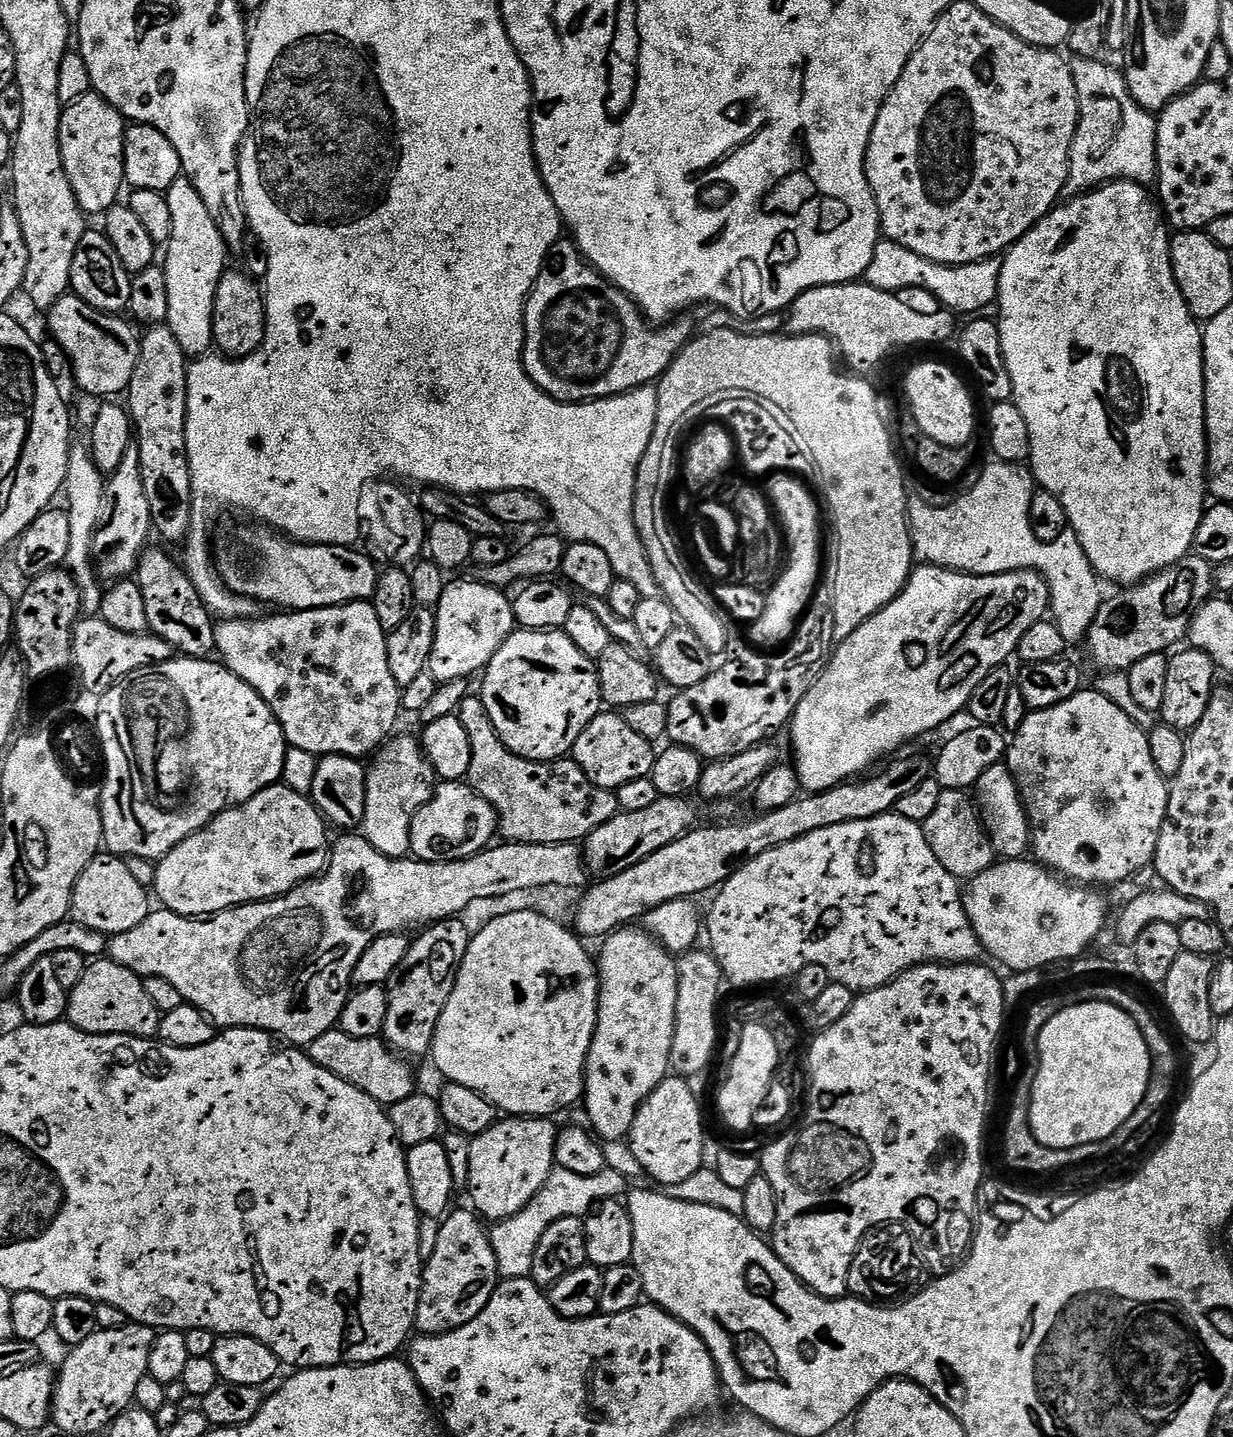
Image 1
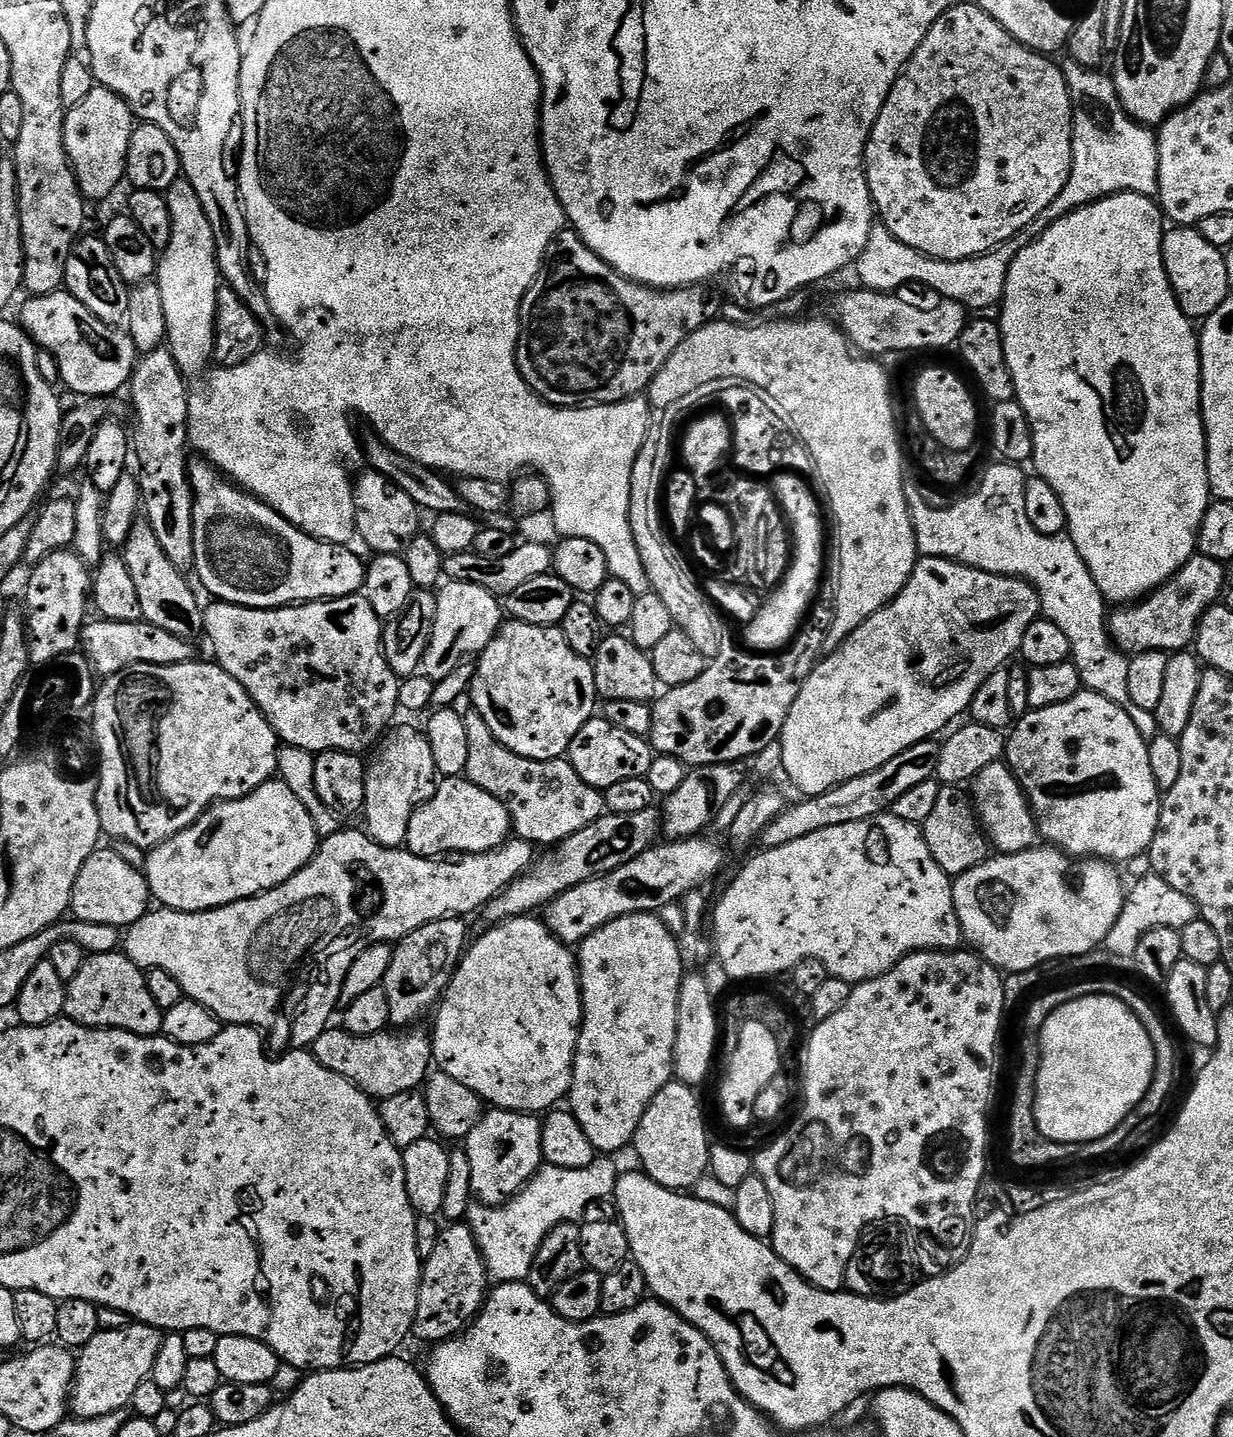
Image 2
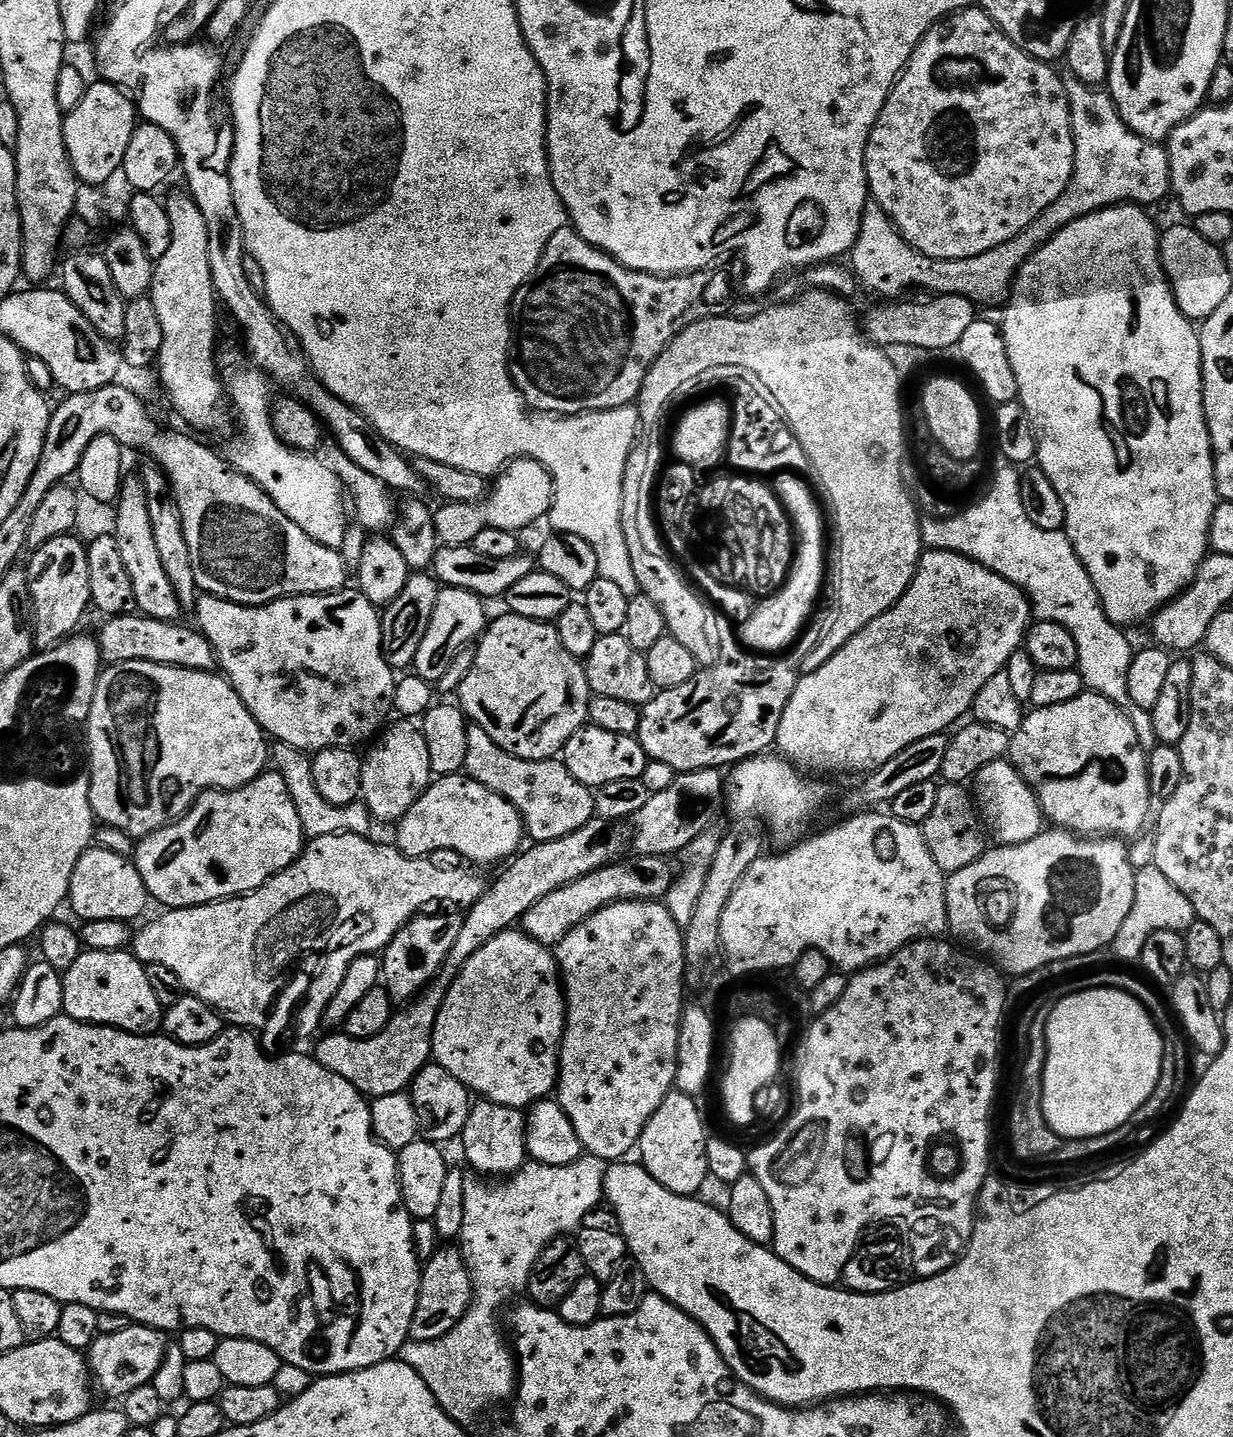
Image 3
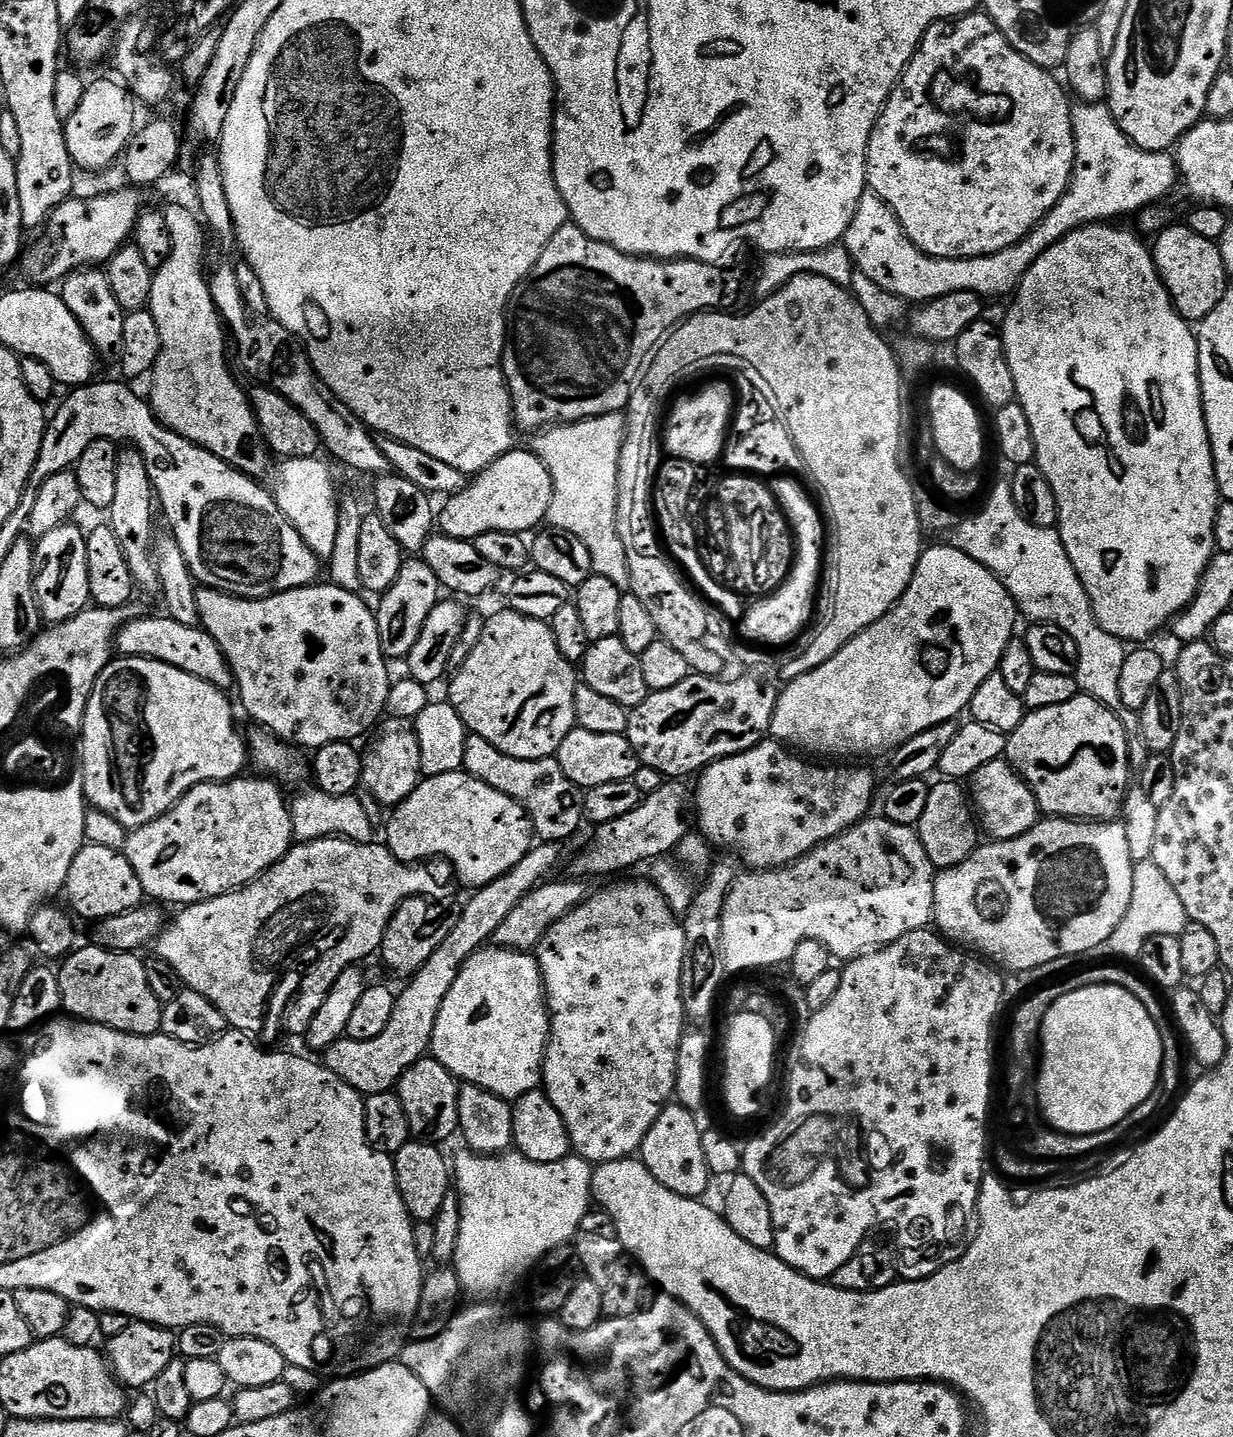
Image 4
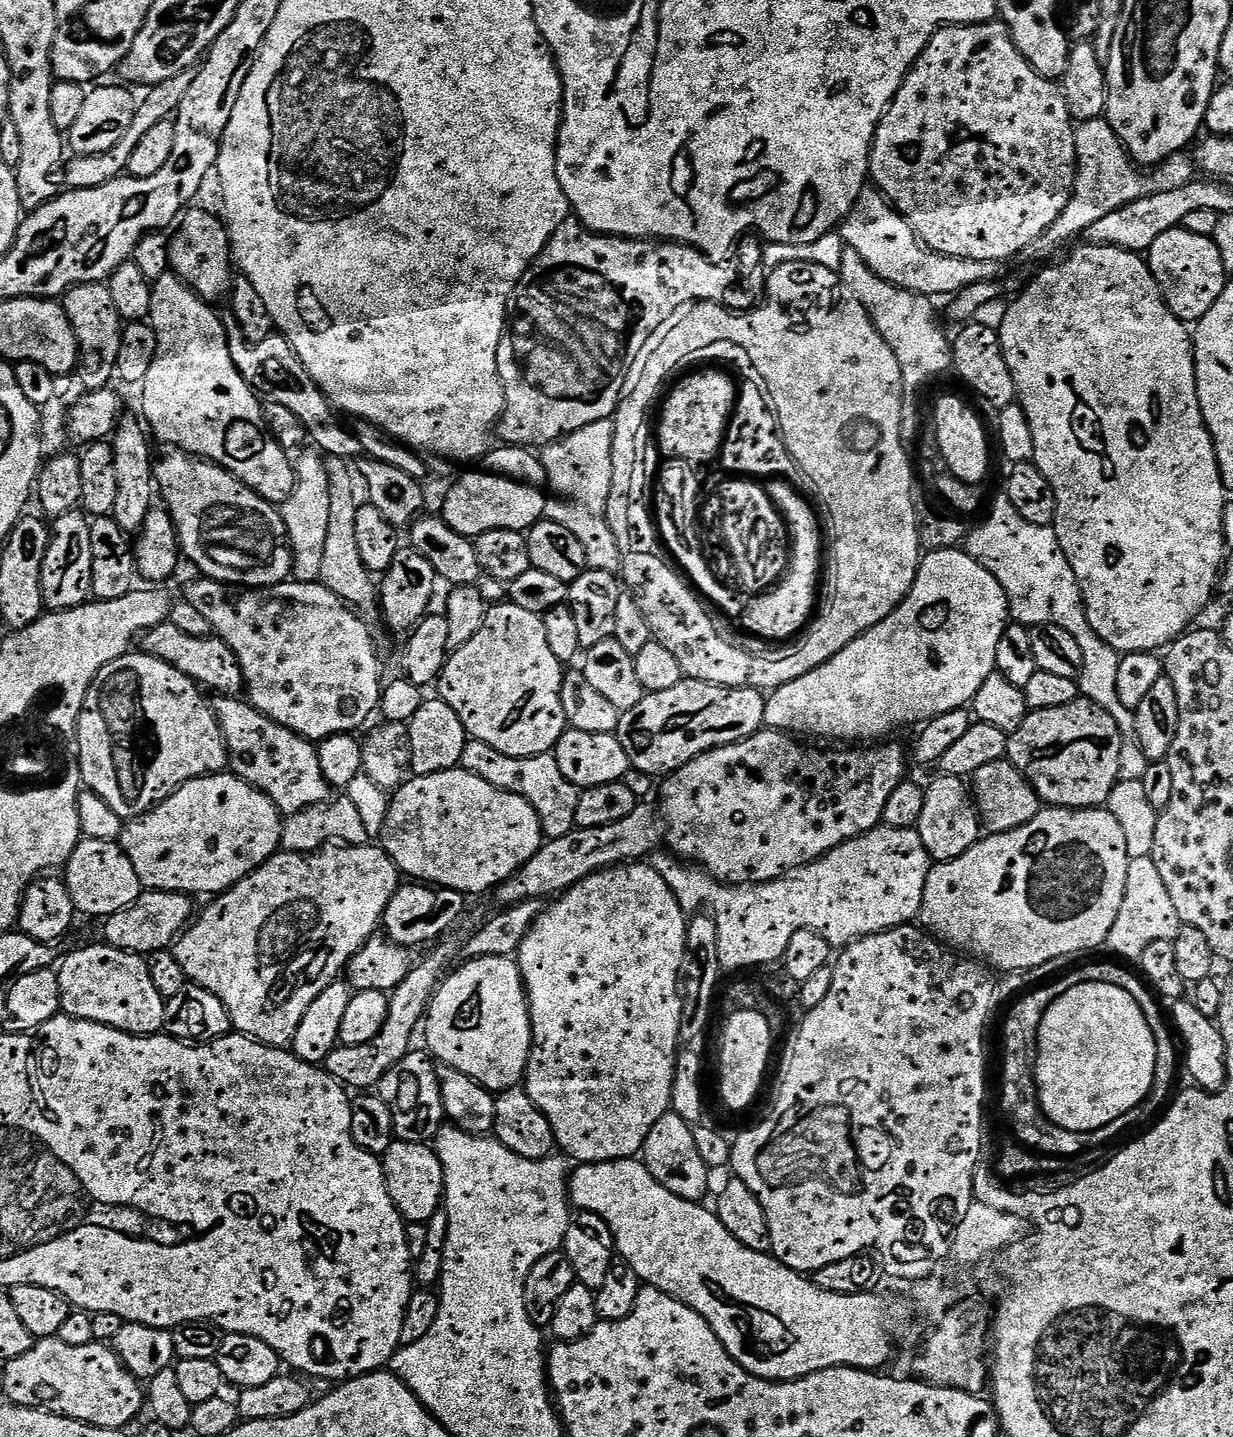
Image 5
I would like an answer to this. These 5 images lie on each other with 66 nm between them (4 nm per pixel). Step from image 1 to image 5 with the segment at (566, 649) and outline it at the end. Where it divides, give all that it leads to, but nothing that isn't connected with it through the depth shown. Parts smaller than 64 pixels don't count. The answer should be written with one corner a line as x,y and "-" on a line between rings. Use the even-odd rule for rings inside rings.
511,602
493,603
482,622
482,630
466,642
466,646
455,649
444,664
438,681
439,699
445,700
458,714
462,726
473,740
486,742
510,758
547,756
555,749
568,728
566,710
562,704
562,684
565,665
554,658
546,638
546,626
541,613
522,610
522,606

